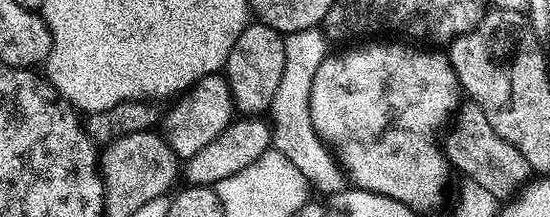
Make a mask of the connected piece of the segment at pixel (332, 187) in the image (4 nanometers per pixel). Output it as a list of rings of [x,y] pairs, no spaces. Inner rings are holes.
[[[315,28],[304,32],[292,32],[284,37],[284,74],[280,76],[280,88],[272,96],[268,111],[268,121],[272,131],[272,146],[309,180],[311,187],[319,195],[339,194],[344,189],[344,175],[338,159],[334,157],[329,146],[318,137],[310,119],[310,78],[320,68],[328,53],[328,39],[321,29]]]

